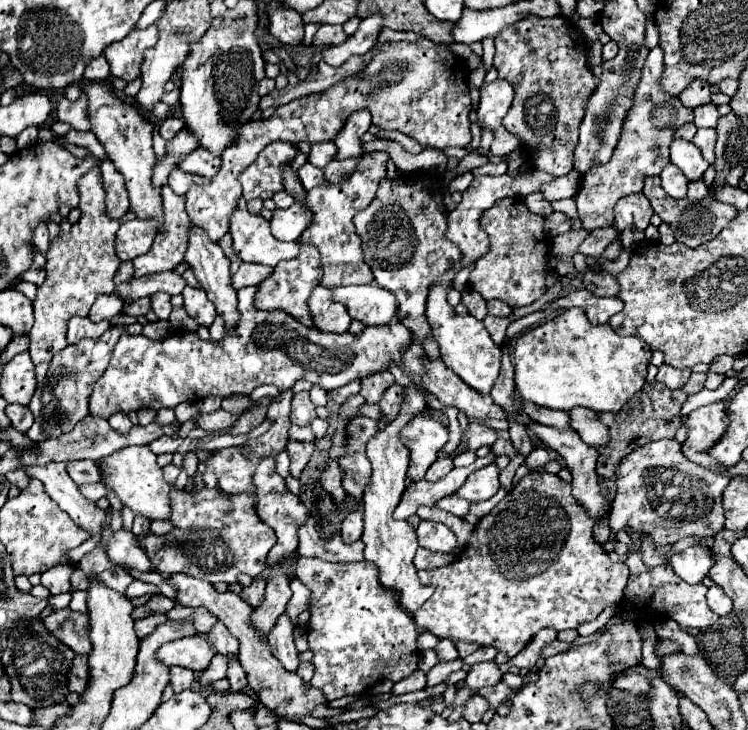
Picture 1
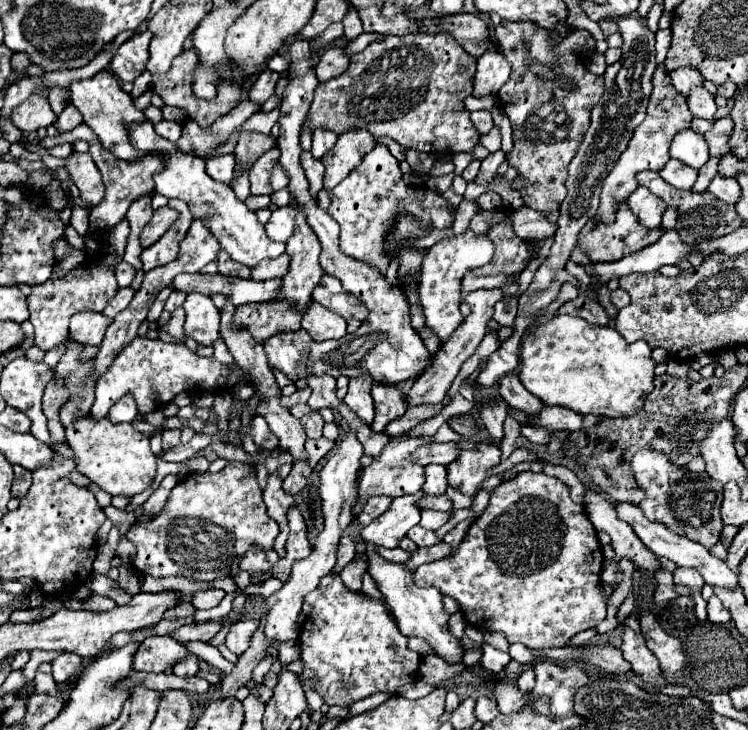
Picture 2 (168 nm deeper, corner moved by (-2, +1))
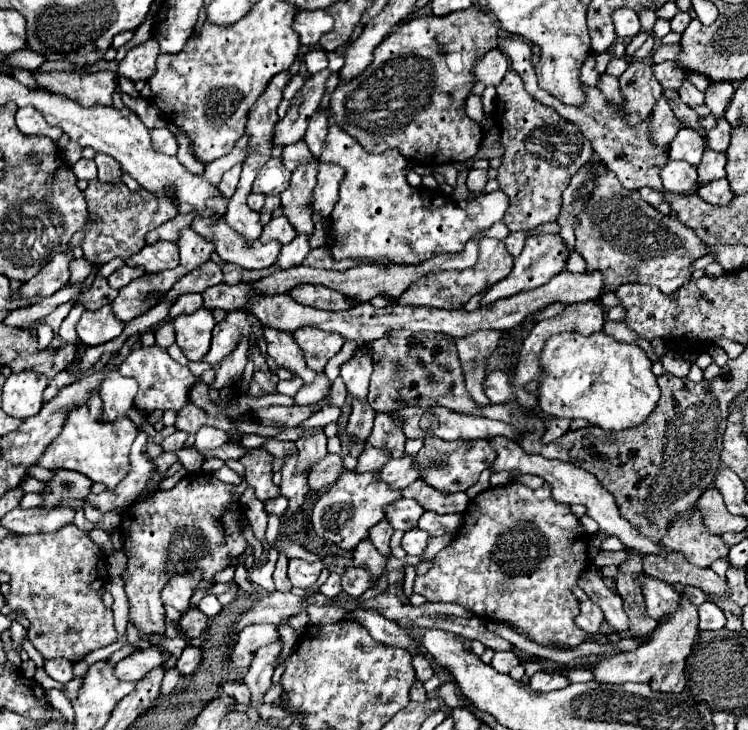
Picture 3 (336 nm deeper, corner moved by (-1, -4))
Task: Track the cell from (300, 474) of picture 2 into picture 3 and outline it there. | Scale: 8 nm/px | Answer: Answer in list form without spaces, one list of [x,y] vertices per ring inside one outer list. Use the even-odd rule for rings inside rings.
[[[276,497],[276,499],[268,501],[268,503],[264,503],[264,511],[272,513],[272,515],[278,515],[278,517],[284,515],[286,507],[288,507],[288,499],[284,499],[284,497]]]

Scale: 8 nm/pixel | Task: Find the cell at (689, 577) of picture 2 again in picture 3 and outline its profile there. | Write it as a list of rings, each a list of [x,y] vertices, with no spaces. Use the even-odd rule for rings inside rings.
[[[682,597],[682,603],[678,611],[672,615],[670,621],[658,625],[658,629],[652,633],[650,641],[640,645],[636,651],[630,653],[618,653],[614,657],[602,659],[598,665],[594,665],[594,681],[596,683],[610,683],[610,685],[624,685],[624,683],[646,683],[652,687],[652,691],[662,693],[680,693],[686,687],[686,659],[692,653],[692,643],[698,639],[698,607],[692,605],[686,597]]]

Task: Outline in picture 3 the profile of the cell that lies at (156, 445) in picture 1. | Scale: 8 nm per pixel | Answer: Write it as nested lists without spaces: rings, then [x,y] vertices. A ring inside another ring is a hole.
[[[176,431],[176,433],[172,433],[172,435],[168,435],[166,439],[164,439],[164,443],[162,443],[162,449],[164,451],[178,451],[178,449],[182,449],[184,447],[184,441],[186,441],[186,437],[188,437],[188,433],[184,433],[184,431]]]

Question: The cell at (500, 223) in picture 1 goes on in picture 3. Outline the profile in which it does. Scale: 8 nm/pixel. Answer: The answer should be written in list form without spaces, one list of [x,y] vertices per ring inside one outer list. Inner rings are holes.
[[[490,237],[480,239],[478,253],[480,253],[480,257],[478,257],[474,269],[470,267],[464,271],[440,271],[440,273],[424,275],[416,283],[412,283],[408,287],[408,291],[404,291],[404,295],[400,295],[398,303],[400,305],[438,307],[438,309],[462,309],[470,297],[482,293],[486,287],[492,287],[496,281],[504,279],[512,271],[512,265],[514,265],[514,257],[506,251],[504,243],[498,239],[490,239]]]

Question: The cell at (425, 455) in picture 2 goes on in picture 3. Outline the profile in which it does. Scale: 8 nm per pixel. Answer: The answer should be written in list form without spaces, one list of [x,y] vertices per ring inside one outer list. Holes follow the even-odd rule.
[[[404,455],[402,459],[390,459],[376,471],[376,477],[384,479],[384,483],[388,483],[388,487],[392,489],[404,489],[406,485],[414,483],[420,475],[418,469],[414,469],[412,461],[412,455]]]

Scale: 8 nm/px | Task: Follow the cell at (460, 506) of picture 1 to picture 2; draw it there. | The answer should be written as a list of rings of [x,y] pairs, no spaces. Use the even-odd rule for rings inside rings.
[[[447,494],[441,496],[423,496],[421,502],[417,502],[421,508],[433,508],[433,510],[443,510],[443,512],[451,512],[453,510],[453,502],[447,498]]]

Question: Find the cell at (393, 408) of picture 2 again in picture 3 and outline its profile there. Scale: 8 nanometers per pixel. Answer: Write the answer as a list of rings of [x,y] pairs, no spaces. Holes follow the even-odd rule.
[[[378,413],[376,415],[368,443],[372,447],[378,447],[378,449],[388,451],[392,459],[404,457],[406,437],[402,433],[400,423],[396,419],[392,419],[388,413]]]

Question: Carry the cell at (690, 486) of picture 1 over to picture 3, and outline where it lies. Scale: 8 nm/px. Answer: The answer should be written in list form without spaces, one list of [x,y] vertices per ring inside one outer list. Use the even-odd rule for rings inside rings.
[[[694,513],[692,519],[676,519],[662,543],[684,553],[686,561],[698,567],[710,567],[716,559],[728,559],[726,543],[722,541],[722,537],[714,537],[708,533],[700,513]]]

